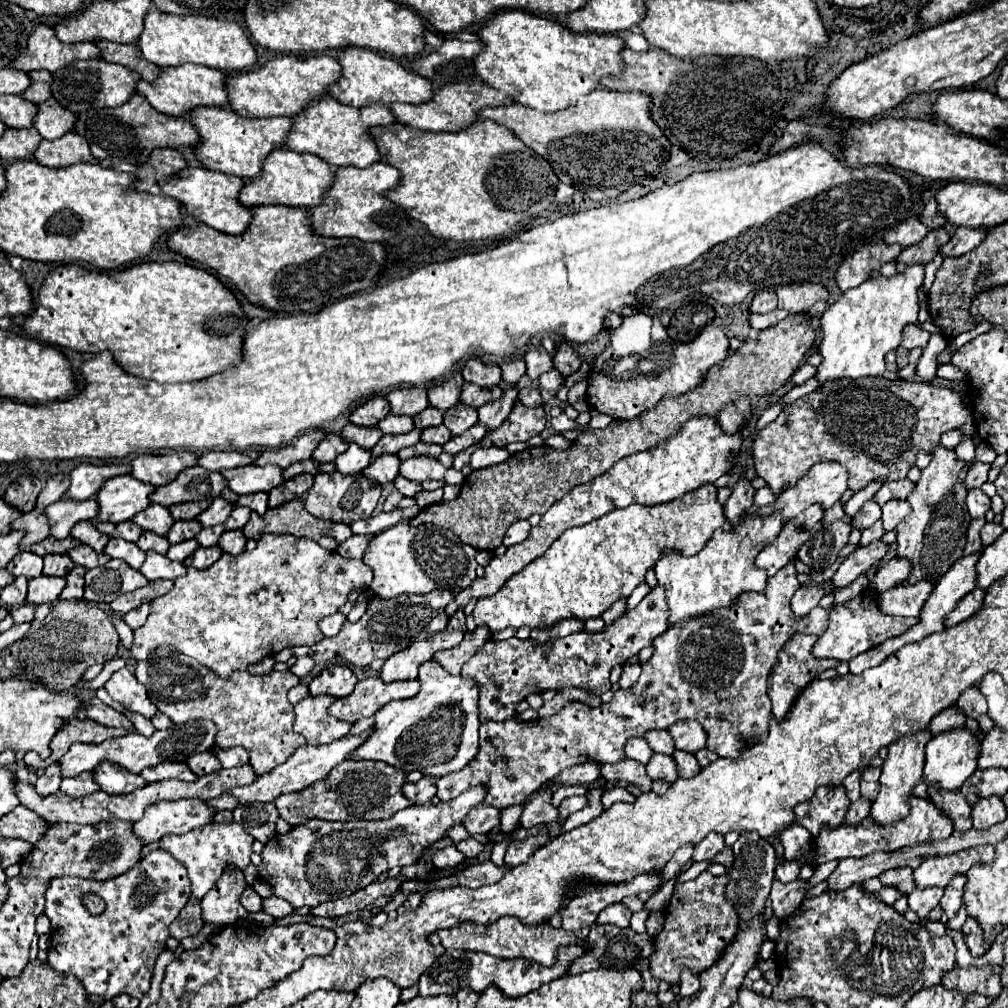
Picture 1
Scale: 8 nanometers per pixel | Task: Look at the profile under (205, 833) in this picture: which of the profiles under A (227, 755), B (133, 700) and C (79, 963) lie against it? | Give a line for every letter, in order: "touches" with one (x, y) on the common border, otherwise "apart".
A: apart
B: apart
C: touches (182, 865)

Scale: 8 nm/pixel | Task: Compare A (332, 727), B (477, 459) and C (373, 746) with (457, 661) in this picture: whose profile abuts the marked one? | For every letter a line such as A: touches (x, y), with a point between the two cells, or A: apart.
A: apart
B: apart
C: touches (444, 668)

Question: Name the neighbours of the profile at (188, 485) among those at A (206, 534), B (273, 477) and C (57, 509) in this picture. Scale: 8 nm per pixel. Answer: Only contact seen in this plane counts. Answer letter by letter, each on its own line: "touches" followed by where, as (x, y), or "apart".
A: apart
B: touches (223, 478)
C: apart

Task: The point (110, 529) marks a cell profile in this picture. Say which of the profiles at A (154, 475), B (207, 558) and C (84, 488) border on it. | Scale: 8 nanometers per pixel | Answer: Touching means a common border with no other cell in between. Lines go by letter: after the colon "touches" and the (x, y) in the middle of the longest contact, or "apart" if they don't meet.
A: apart
B: apart
C: apart

